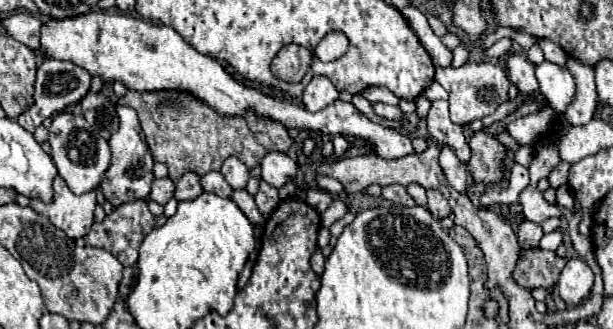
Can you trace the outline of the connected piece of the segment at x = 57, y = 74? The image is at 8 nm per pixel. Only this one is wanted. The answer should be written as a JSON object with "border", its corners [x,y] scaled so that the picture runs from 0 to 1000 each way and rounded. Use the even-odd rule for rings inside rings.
{"border":[[[72,179],[72,191],[62,204],[59,222],[59,252],[55,252],[55,319],[49,319],[39,343],[33,343],[33,356],[26,362],[29,380],[36,380],[42,398],[55,398],[75,356],[85,356],[88,343],[101,343],[104,331],[124,319],[131,307],[131,295],[137,295],[137,283],[144,283],[147,271],[147,228],[114,191],[114,185],[91,185],[91,179]]]}

